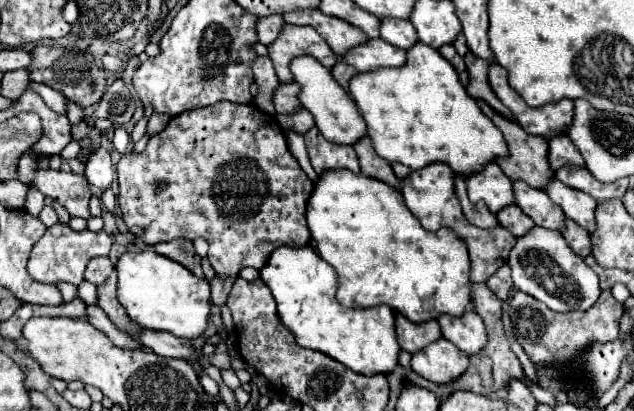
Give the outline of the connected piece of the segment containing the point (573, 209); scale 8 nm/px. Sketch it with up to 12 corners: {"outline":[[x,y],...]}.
{"outline":[[553,180],[545,192],[567,218],[595,232],[595,198]]}

